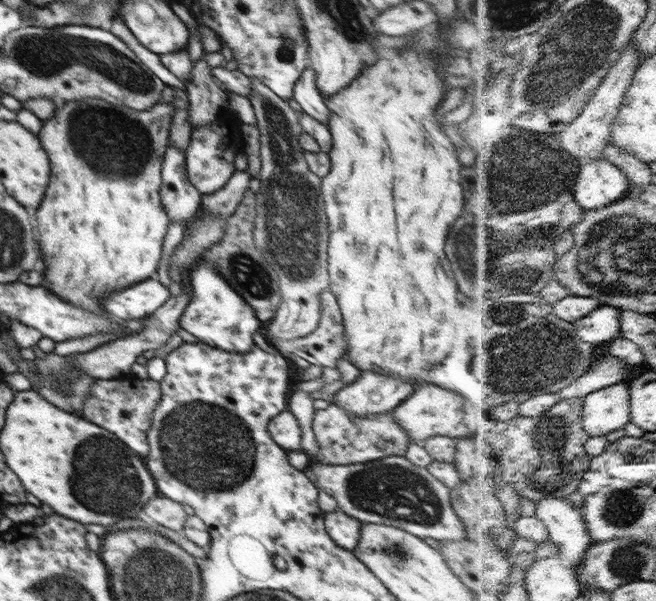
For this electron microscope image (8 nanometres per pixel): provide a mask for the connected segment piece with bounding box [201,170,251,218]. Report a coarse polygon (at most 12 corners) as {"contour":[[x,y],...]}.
{"contour":[[248,170],[234,171],[222,189],[201,197],[204,213],[232,215],[244,198]]}

